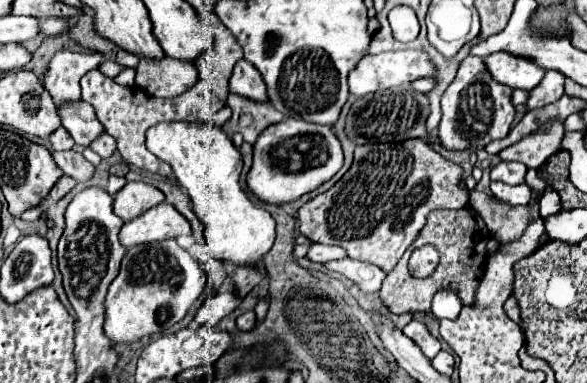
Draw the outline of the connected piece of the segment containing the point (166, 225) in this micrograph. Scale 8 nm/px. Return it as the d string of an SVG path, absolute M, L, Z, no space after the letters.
M159 203L137 219L127 221L121 227L119 241L125 249L131 249L141 243L175 239L179 235L191 235L189 221L173 205Z

